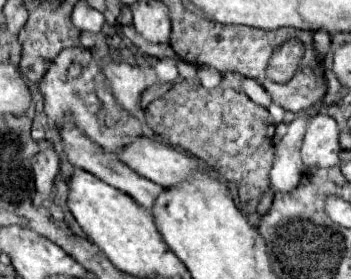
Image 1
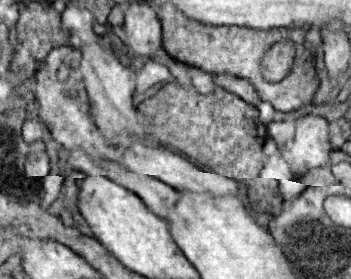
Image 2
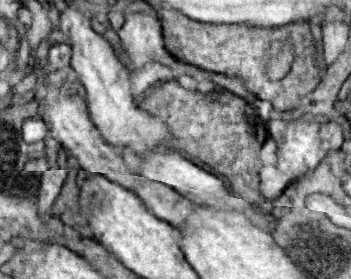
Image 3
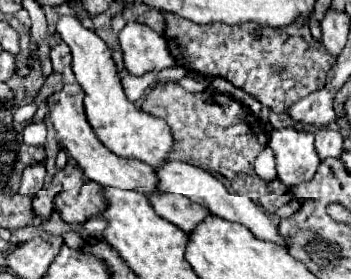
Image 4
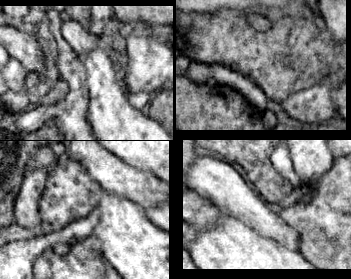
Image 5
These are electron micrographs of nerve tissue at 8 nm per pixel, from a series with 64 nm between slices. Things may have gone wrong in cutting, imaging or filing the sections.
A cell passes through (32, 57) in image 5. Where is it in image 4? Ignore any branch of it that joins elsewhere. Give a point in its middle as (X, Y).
(7, 37)

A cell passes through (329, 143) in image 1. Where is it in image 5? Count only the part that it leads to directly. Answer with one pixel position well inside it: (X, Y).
(308, 146)

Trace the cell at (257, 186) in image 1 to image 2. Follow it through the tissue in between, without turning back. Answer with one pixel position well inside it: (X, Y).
(217, 129)

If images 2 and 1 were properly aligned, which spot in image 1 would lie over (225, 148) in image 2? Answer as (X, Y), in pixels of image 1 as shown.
(234, 148)

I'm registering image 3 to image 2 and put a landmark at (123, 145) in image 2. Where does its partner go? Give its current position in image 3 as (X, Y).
(123, 143)

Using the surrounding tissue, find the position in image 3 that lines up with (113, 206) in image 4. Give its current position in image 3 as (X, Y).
(113, 208)

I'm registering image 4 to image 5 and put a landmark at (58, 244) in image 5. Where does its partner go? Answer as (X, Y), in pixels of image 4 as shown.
(74, 243)

